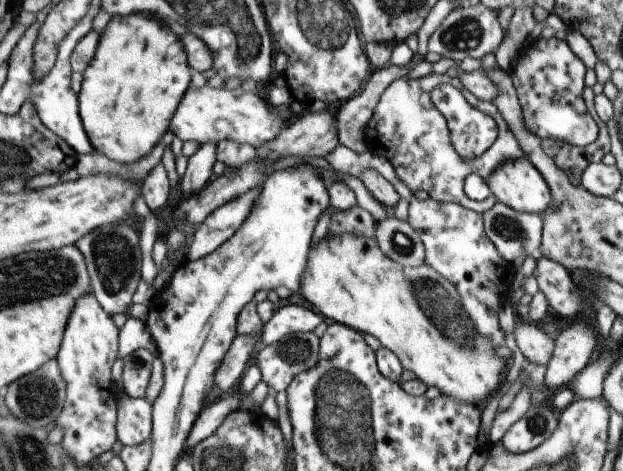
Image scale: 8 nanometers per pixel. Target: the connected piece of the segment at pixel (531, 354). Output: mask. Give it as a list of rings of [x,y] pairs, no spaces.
[[[517,318],[513,328],[513,336],[519,352],[524,356],[526,363],[548,363],[554,347],[554,340],[548,337],[535,324],[525,324]]]

